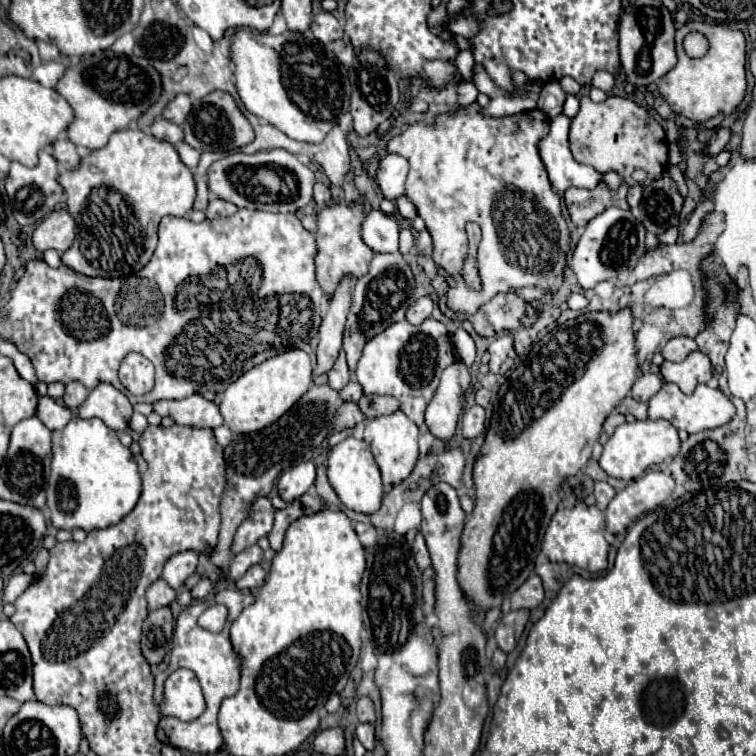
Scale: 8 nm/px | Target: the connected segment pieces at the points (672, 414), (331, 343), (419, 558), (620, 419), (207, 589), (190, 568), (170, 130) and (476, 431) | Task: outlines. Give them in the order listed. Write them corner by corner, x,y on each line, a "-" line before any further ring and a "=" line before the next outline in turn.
665,383
657,395
649,401
649,419
667,419
677,429
687,433
699,433
705,429
715,429
733,419
735,405
729,397
725,397
719,389
711,389
709,385
697,385
695,393
685,395
675,383
=
345,277
339,285
339,289
333,295
333,301
329,303
329,311
321,321
319,327
319,347
317,347
317,367
313,369
313,375
323,375
329,373
333,367
339,349
341,349
341,339
343,339
343,329
345,329
345,319
351,307
351,287
353,287
353,277
=
417,533
415,541
413,541
413,545
411,545
411,551
413,551
415,561
417,561
417,567
419,567
421,571
423,571
423,569
427,569
427,567
431,565
429,551
427,551
427,547
425,547
425,539
423,539
423,535
421,535
421,533
=
613,411
607,419
605,419
605,425
603,425
603,431
607,433
607,435
611,435
613,431
615,431
615,427
617,425
621,425
621,423
625,423
625,417
621,415
621,413
617,413
617,411
=
201,579
193,589
191,589
191,595
195,599
205,599
209,593
213,591
213,583
209,579
=
183,551
183,553
173,555
173,557
167,561
161,577
163,577
175,591
179,591
179,589
183,587
185,579
197,569
197,557
199,557
199,555
197,555
195,551
=
159,119
151,125
151,133
155,139
159,141
169,141
171,145
183,141
183,129
171,121
165,121
165,119
=
473,405
463,413
463,435
475,439
481,433
485,433
485,411
481,405

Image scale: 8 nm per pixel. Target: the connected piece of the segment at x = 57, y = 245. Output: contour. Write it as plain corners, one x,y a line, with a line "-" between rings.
57,209
37,225
33,233
33,245
37,251
55,249
63,253
71,247
73,237
75,237
73,217
65,209

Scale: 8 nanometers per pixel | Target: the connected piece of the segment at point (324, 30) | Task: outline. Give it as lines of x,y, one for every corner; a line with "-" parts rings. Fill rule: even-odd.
321,11
319,15
315,15
315,19
311,23
311,31
325,45
343,37
343,27
333,17
333,13
327,13
327,11

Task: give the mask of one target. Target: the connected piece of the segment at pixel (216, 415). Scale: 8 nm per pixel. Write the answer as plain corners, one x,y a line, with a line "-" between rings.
197,393
181,401
157,401
153,409
161,417
171,417
177,425
189,425
199,429
217,429
223,425
219,407

